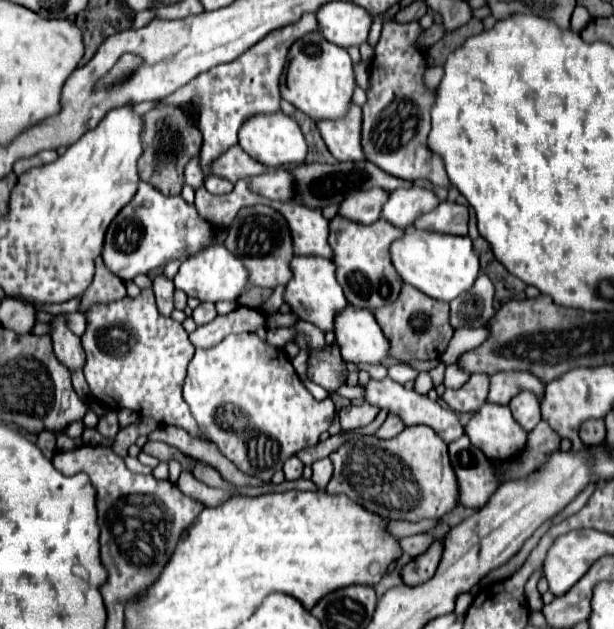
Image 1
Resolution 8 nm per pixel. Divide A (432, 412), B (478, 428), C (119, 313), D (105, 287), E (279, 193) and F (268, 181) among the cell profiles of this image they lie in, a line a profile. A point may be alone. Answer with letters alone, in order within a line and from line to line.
A
B
C
D
E F

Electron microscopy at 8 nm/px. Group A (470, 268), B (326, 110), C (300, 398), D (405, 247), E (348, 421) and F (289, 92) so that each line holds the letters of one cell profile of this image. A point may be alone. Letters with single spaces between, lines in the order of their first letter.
A D
B F
C
E

